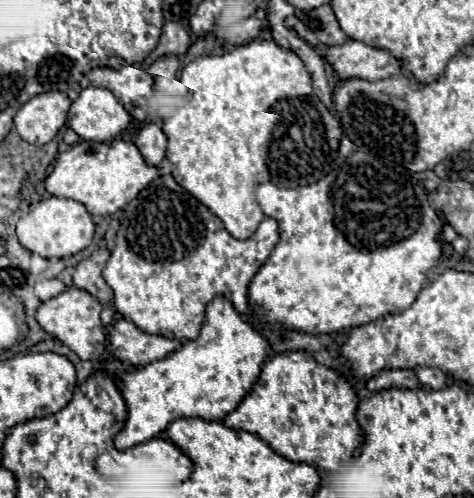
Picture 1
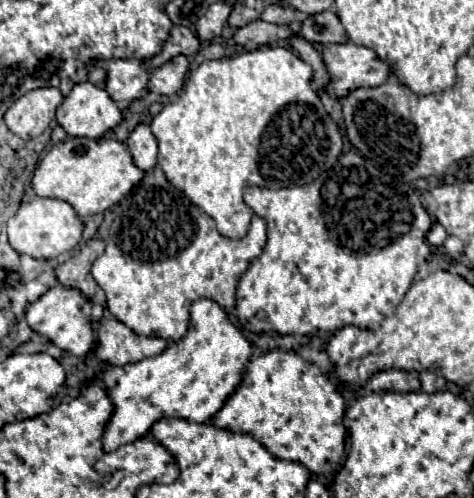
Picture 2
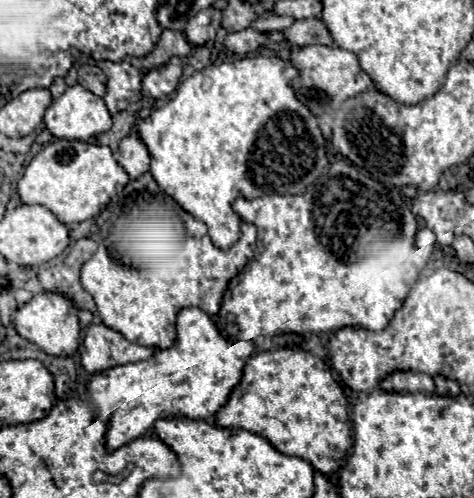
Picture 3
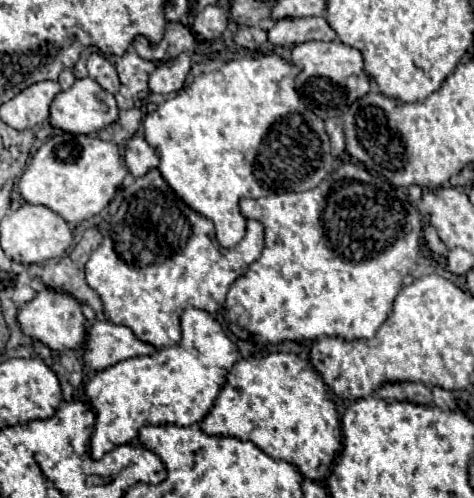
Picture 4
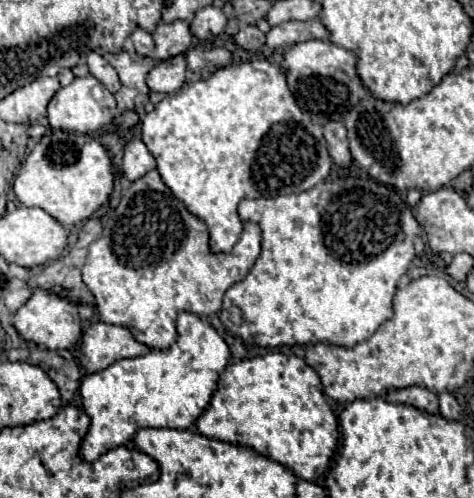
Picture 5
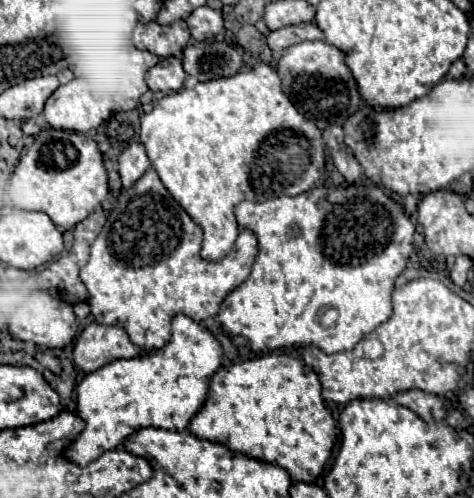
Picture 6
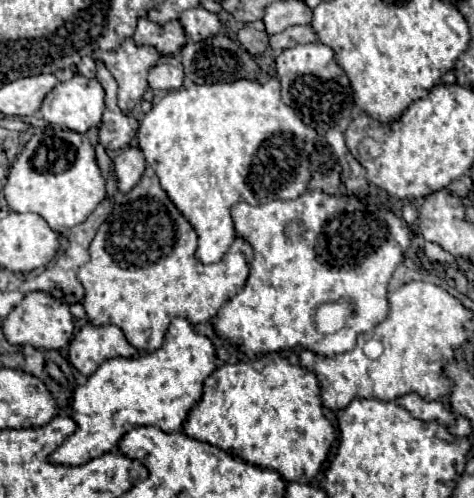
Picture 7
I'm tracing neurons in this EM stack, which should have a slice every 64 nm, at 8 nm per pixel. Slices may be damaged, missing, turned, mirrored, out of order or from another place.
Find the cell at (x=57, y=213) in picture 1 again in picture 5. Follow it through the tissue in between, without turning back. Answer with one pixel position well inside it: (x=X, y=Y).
(x=29, y=237)

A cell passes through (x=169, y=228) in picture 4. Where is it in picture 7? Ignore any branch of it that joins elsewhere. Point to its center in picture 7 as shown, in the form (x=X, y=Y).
(x=143, y=271)

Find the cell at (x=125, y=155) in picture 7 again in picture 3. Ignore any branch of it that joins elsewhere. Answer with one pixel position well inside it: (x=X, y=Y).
(x=134, y=157)

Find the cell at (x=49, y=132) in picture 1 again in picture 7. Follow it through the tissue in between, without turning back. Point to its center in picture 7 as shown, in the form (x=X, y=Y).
(x=22, y=98)

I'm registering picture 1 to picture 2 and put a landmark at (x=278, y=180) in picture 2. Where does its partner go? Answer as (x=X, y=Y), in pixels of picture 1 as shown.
(x=285, y=182)

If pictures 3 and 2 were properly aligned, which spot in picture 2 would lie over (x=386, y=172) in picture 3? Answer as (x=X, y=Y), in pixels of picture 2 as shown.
(x=395, y=168)

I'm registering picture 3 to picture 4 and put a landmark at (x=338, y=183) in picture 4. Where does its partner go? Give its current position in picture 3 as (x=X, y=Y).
(x=329, y=187)

